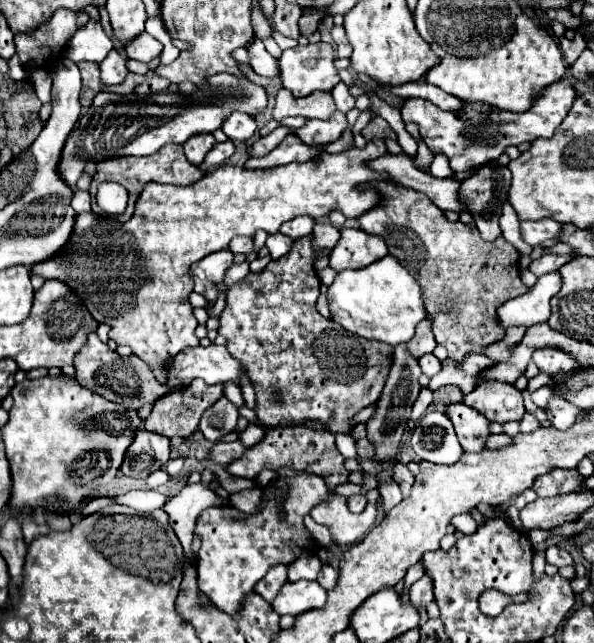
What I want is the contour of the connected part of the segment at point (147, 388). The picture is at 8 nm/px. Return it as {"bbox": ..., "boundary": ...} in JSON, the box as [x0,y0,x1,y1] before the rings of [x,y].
{"bbox":[74,333,170,409],"boundary":[[[96,333],[88,335],[88,343],[82,347],[82,351],[74,359],[76,379],[86,389],[98,393],[100,397],[126,405],[126,409],[142,409],[144,405],[152,405],[162,395],[170,393],[170,385],[158,385],[158,379],[150,373],[148,365],[140,357],[120,357],[116,351],[112,351],[106,343],[98,339]]]}

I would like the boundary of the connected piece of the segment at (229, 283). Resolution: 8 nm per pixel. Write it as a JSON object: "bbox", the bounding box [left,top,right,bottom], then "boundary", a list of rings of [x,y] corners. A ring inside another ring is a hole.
{"bbox":[224,265,250,289],"boundary":[[[232,265],[232,269],[226,273],[226,279],[224,279],[226,289],[232,289],[234,285],[238,285],[248,275],[248,271],[250,269],[238,269],[238,265]]]}

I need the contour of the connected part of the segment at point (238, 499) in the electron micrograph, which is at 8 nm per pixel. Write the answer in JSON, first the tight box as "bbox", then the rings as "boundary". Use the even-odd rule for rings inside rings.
{"bbox":[228,489,262,513],"boundary":[[[246,489],[246,491],[232,493],[228,497],[228,503],[238,507],[244,513],[254,513],[254,509],[258,509],[260,501],[262,501],[262,489]]]}

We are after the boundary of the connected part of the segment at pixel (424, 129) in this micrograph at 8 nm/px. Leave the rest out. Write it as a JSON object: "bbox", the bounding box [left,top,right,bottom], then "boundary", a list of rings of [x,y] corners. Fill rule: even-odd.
{"bbox":[404,79,576,173],"boundary":[[[568,79],[548,85],[534,99],[528,111],[510,113],[504,109],[494,109],[482,103],[464,103],[462,109],[444,111],[426,99],[406,99],[404,105],[404,123],[416,123],[420,129],[420,139],[428,145],[434,155],[446,155],[450,161],[450,169],[454,173],[472,171],[478,165],[498,159],[506,147],[520,145],[524,141],[534,141],[538,137],[552,137],[556,127],[562,123],[570,105],[576,99],[576,91]]]}

